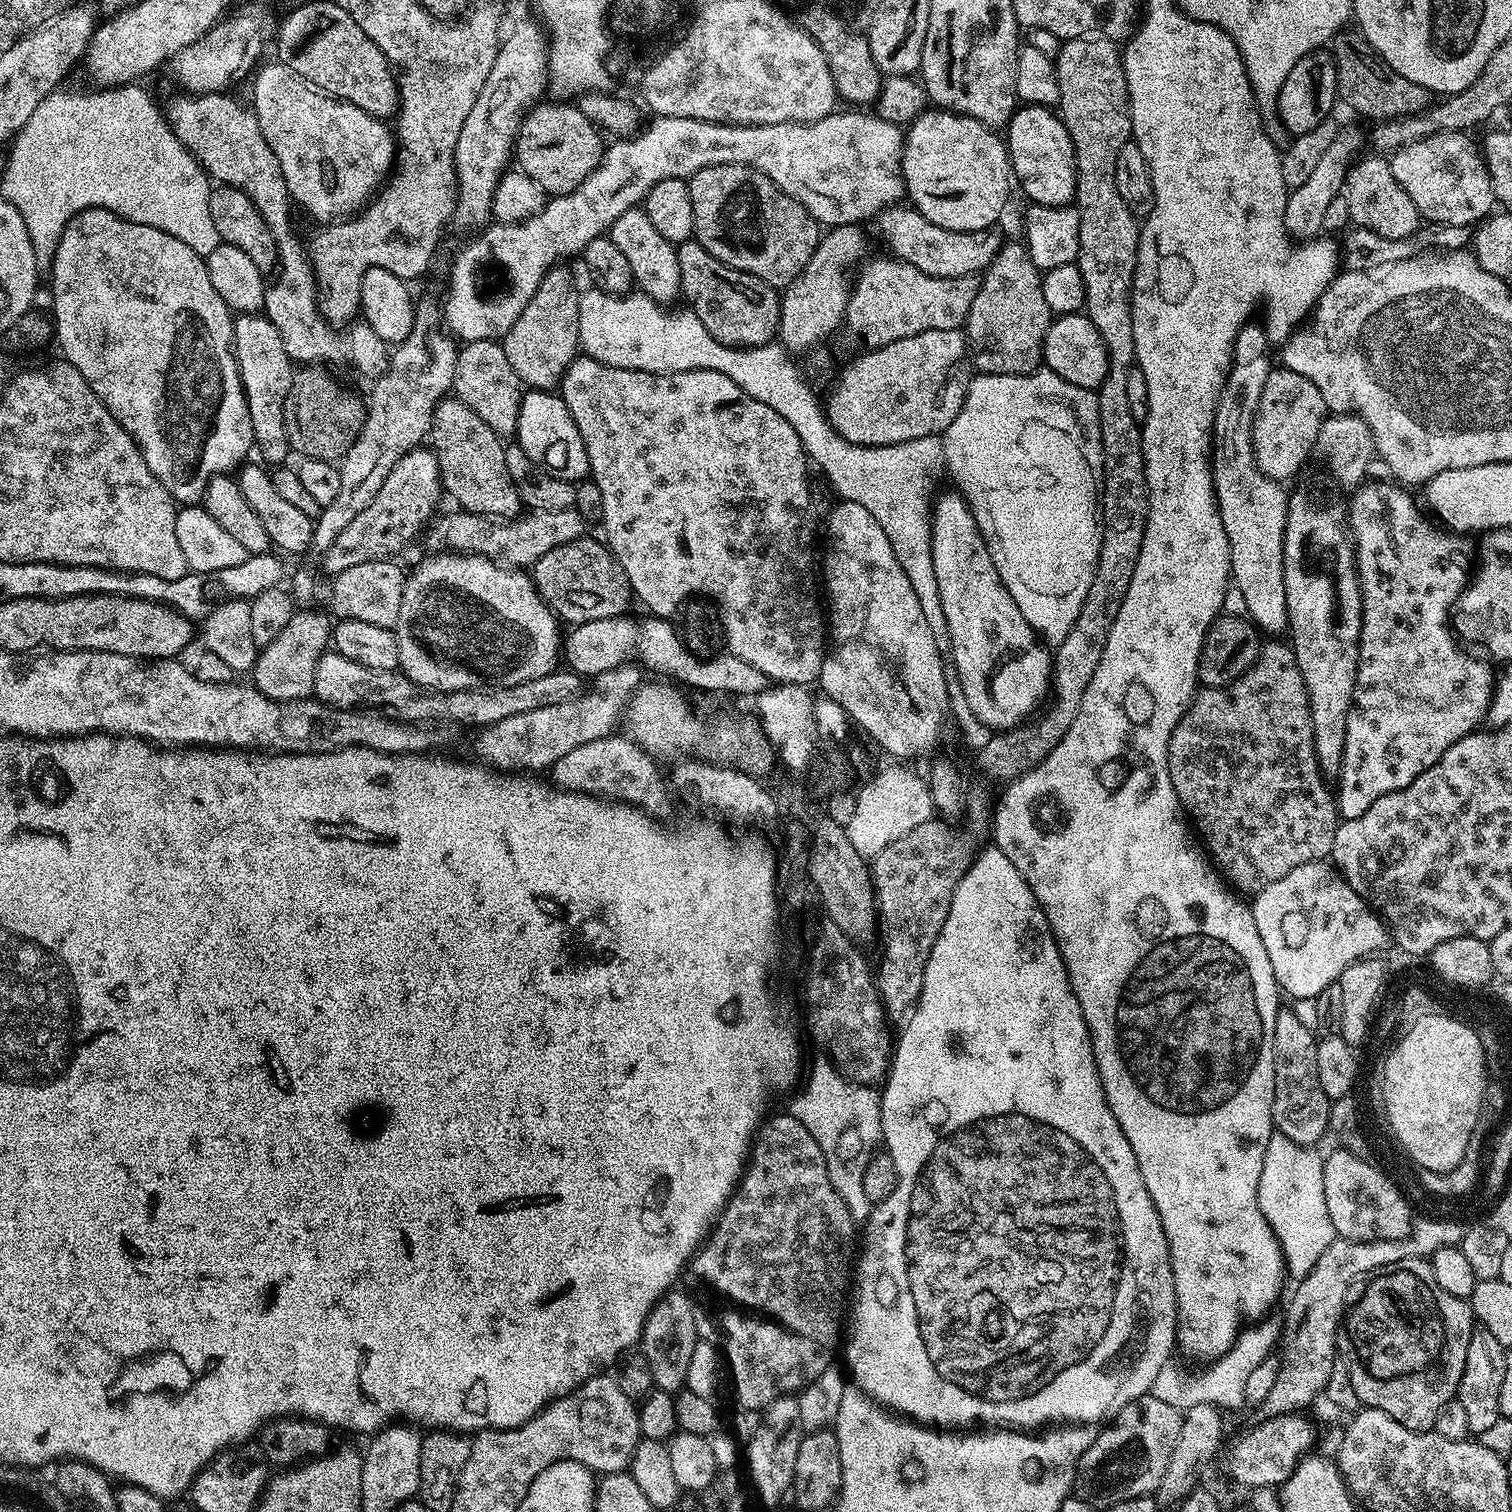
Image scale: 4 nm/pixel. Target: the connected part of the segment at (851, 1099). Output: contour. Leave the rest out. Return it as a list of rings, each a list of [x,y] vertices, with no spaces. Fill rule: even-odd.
[[[827,1055],[813,1060],[806,1082],[792,1102],[790,1114],[806,1126],[818,1146],[822,1146],[822,1154],[832,1156],[832,1160],[836,1160],[836,1156],[873,1156],[881,1147],[883,1132],[879,1091],[871,1085],[848,1081]]]

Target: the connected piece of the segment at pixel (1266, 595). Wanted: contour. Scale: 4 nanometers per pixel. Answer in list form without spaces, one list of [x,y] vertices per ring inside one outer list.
[[[1244,356],[1233,363],[1224,383],[1220,401],[1216,407],[1216,417],[1212,427],[1212,486],[1216,490],[1216,505],[1226,526],[1226,538],[1230,542],[1232,559],[1231,579],[1235,591],[1242,594],[1247,619],[1256,625],[1261,633],[1284,632],[1288,627],[1286,610],[1286,590],[1284,589],[1284,527],[1288,517],[1289,493],[1283,492],[1281,485],[1271,480],[1261,468],[1256,467],[1252,449],[1252,420],[1256,417],[1256,407],[1262,398],[1270,363],[1264,356]]]

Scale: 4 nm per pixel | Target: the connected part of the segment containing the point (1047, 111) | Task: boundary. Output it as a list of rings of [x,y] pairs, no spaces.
[[[1024,104],[1012,113],[1012,119],[1006,125],[1006,147],[1008,159],[1012,161],[1012,175],[1015,183],[1029,197],[1031,203],[1042,206],[1071,205],[1076,194],[1076,155],[1070,142],[1070,134],[1063,120],[1051,107],[1043,104]]]

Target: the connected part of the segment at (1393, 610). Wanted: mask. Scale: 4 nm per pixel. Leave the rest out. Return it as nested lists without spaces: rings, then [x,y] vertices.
[[[1396,482],[1368,483],[1361,483],[1351,493],[1352,501],[1346,504],[1346,523],[1356,550],[1356,572],[1360,575],[1364,609],[1356,689],[1352,691],[1346,746],[1338,773],[1340,792],[1338,788],[1334,796],[1341,821],[1366,814],[1382,794],[1410,786],[1410,782],[1430,770],[1454,742],[1477,731],[1485,723],[1494,691],[1494,672],[1492,676],[1482,661],[1467,656],[1456,645],[1457,637],[1450,627],[1450,613],[1470,579],[1468,544],[1464,541],[1467,539],[1428,528],[1420,517],[1421,505],[1418,500],[1416,505],[1407,487]]]

